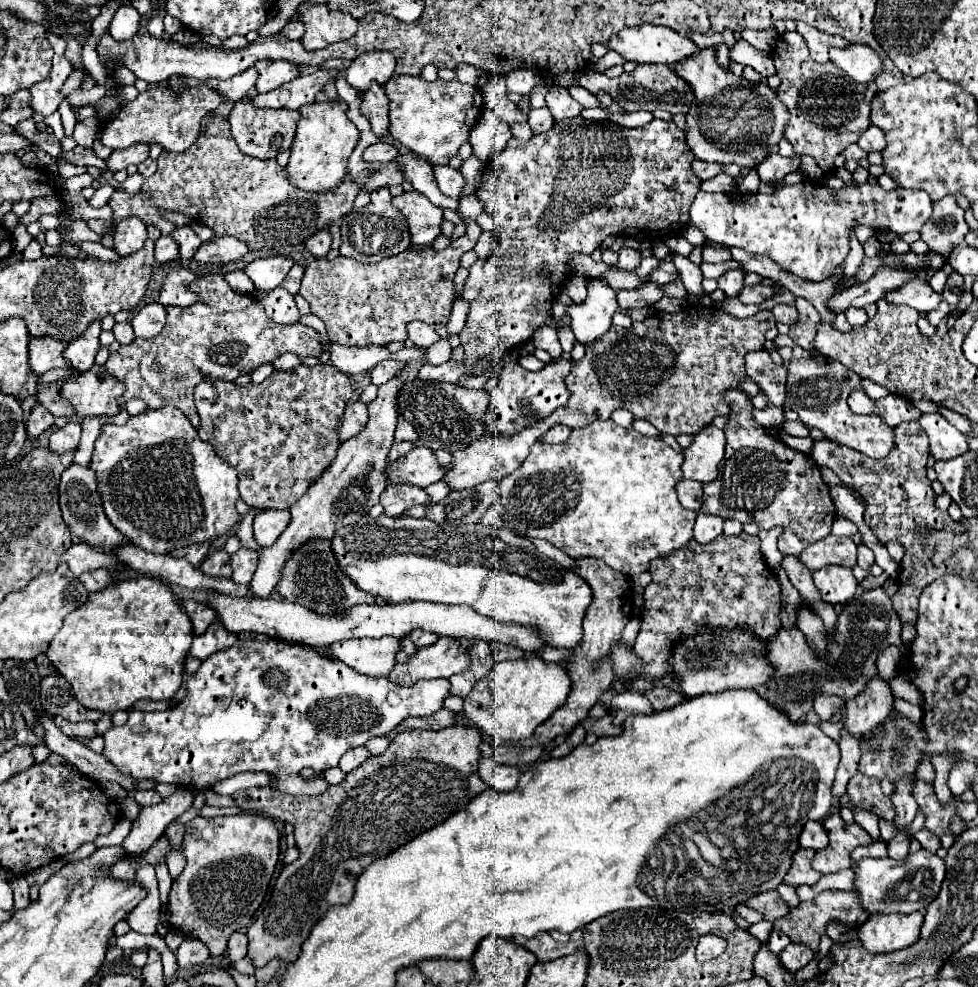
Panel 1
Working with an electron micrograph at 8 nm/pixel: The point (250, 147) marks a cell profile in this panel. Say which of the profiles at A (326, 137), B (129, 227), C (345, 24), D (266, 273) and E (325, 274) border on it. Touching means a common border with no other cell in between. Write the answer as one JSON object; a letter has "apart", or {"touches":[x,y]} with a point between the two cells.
{"A":{"touches":[296,128]},"B":"apart","C":"apart","D":"apart","E":"apart"}

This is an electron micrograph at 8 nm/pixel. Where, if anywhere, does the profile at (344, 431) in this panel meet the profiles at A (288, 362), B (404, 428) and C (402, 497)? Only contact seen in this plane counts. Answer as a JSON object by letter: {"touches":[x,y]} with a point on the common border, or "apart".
{"A":"apart","B":"apart","C":"apart"}

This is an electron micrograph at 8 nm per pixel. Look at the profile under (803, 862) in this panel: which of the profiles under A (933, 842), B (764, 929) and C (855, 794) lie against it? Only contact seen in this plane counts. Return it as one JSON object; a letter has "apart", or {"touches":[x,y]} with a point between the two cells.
{"A":"apart","B":"apart","C":"apart"}

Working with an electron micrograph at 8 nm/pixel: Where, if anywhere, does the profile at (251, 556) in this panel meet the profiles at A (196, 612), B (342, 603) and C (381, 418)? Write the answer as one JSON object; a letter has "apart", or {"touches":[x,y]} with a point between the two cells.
{"A":"apart","B":"apart","C":{"touches":[256,567]}}

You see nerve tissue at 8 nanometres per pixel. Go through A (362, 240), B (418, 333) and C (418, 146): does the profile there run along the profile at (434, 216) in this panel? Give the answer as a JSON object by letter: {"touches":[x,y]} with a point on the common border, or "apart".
{"A":{"touches":[405,219]},"B":"apart","C":"apart"}

